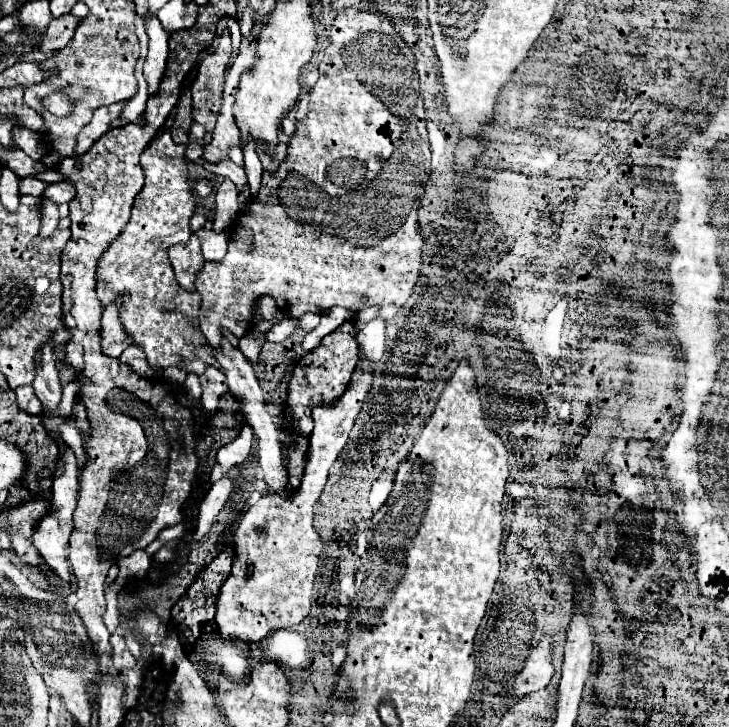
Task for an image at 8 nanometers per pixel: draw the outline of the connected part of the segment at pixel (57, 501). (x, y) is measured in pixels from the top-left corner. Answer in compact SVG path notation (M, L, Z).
M49 431L49 435L55 439L55 443L63 449L63 473L59 477L53 479L53 507L49 511L49 515L43 517L43 521L39 523L39 529L33 535L33 543L39 549L41 557L47 561L47 565L61 577L61 579L69 579L71 577L71 569L69 569L69 561L67 561L67 545L69 545L69 535L73 531L73 511L77 505L77 479L79 479L79 469L77 469L77 461L75 461L75 453L59 443L59 439L55 437L53 431Z

